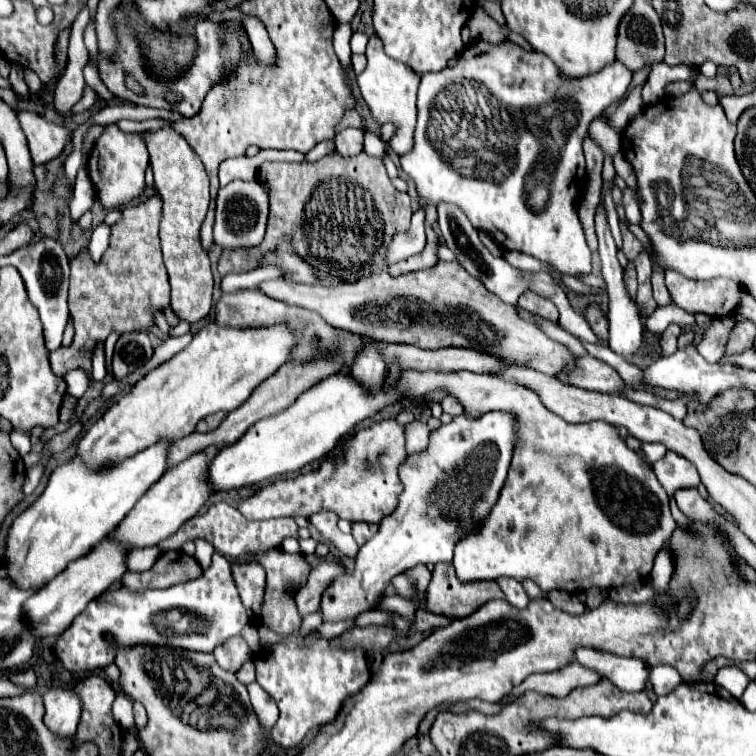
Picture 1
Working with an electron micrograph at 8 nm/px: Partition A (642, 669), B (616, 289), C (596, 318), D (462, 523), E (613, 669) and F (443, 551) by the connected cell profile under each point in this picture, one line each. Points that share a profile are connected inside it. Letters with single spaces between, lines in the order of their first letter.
A E
B
C
D F

